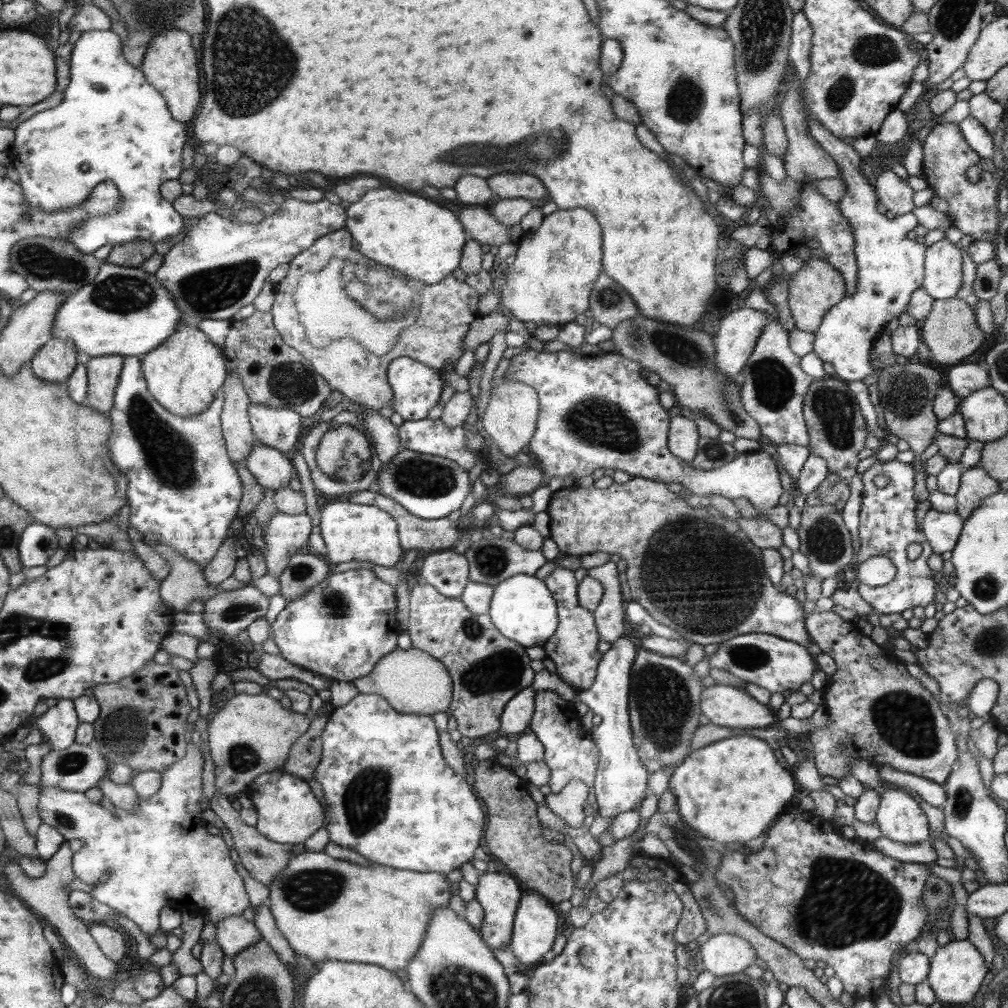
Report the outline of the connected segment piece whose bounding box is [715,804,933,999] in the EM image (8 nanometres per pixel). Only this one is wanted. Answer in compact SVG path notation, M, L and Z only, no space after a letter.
M795 804L792 807L784 808L784 812L778 816L776 824L772 826L770 834L766 837L763 848L752 854L742 854L742 852L728 850L723 851L723 864L720 864L716 879L723 888L730 888L734 893L733 904L736 910L750 924L756 925L768 938L780 942L787 946L792 952L795 952L802 960L815 960L825 962L828 966L832 966L838 980L843 984L844 992L853 994L855 999L872 999L886 986L886 980L889 978L890 962L893 954L904 949L904 946L910 940L916 940L922 928L926 926L926 916L928 916L928 907L926 907L923 895L925 887L932 871L928 865L924 863L909 863L894 859L894 857L886 856L874 849L872 843L859 841L857 839L846 839L830 821L820 819L814 811L804 811Z

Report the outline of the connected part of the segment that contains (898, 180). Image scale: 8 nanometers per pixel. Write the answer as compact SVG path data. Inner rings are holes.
M892 170L880 173L876 178L875 187L877 200L895 216L912 213L914 210L914 189L910 187L907 179L899 177Z

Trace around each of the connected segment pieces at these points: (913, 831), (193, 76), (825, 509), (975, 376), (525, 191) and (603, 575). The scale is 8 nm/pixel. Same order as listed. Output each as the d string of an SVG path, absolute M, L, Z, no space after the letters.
M890 785L880 790L880 794L875 822L884 837L906 844L929 840L929 821L914 798Z
M170 28L166 32L154 36L146 48L141 69L148 82L154 85L156 91L166 99L166 104L174 120L186 124L195 118L198 104L202 102L203 96L202 74L200 60L196 58L196 50L192 48L192 40L188 33L184 34L182 30Z
M802 503L801 512L800 525L797 529L800 540L799 552L808 558L811 574L823 579L836 576L840 570L846 569L853 558L850 531L844 524L841 510L832 504Z
M958 363L948 370L948 388L956 393L960 400L970 393L990 384L988 370L976 363Z
M510 172L487 178L488 186L502 199L522 198L533 203L548 194L546 186L528 172Z
M613 559L604 565L587 570L587 575L600 581L604 587L603 597L593 610L600 640L614 643L624 635L625 602L621 594L619 572Z

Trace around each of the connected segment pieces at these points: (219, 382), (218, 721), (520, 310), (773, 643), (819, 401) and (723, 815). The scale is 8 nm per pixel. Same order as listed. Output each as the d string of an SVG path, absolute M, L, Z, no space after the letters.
M186 318L180 320L177 332L159 348L141 356L141 369L148 392L167 412L178 417L203 414L216 399L224 384L227 370L223 352Z
M266 693L260 694L235 694L228 702L213 715L207 732L207 742L210 747L210 755L214 761L214 786L220 795L234 796L237 793L246 792L247 788L258 776L266 772L273 772L281 769L289 756L294 753L296 740L300 738L310 726L312 719L318 717L316 711L308 710L306 713L290 711Z
M580 207L556 210L544 216L536 230L523 231L517 247L514 263L505 267L506 284L499 295L500 308L510 317L516 317L532 327L544 324L561 327L590 309L590 294L603 273L602 234L594 214Z
M746 633L721 642L708 660L710 668L724 668L744 682L766 688L771 694L786 694L788 690L798 691L802 684L808 684L819 668L815 657L806 647L794 641L784 640L770 633Z
M830 376L811 382L804 395L803 418L809 434L810 454L826 460L830 472L849 481L857 473L859 454L865 447L869 429L847 382Z
M742 735L732 736L726 740L718 740L716 744L710 744L706 748L700 748L692 752L675 767L670 778L668 789L676 798L677 809L684 824L694 828L700 836L708 837L716 842L726 844L728 842L746 842L756 836L760 836L766 826L776 818L778 812L782 812L784 804L795 796L799 789L791 769L776 760L774 750L760 738Z

